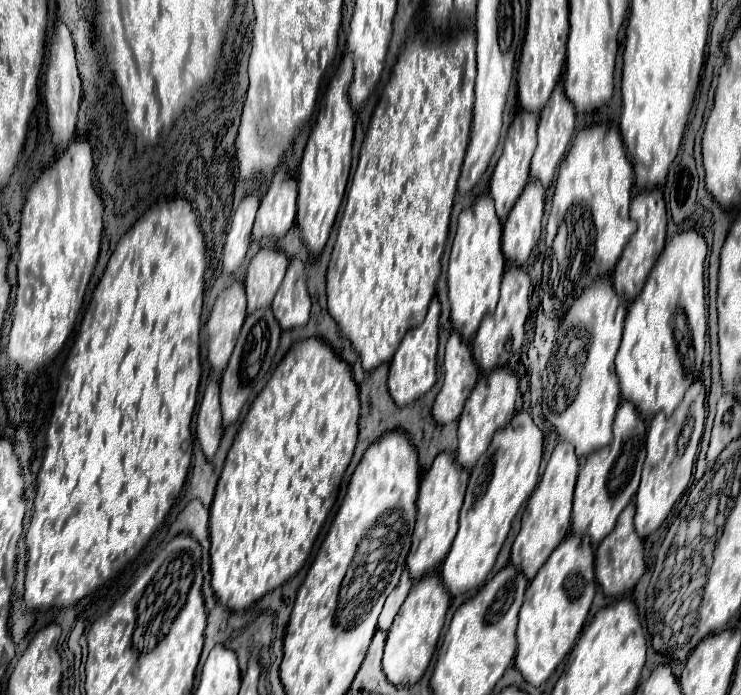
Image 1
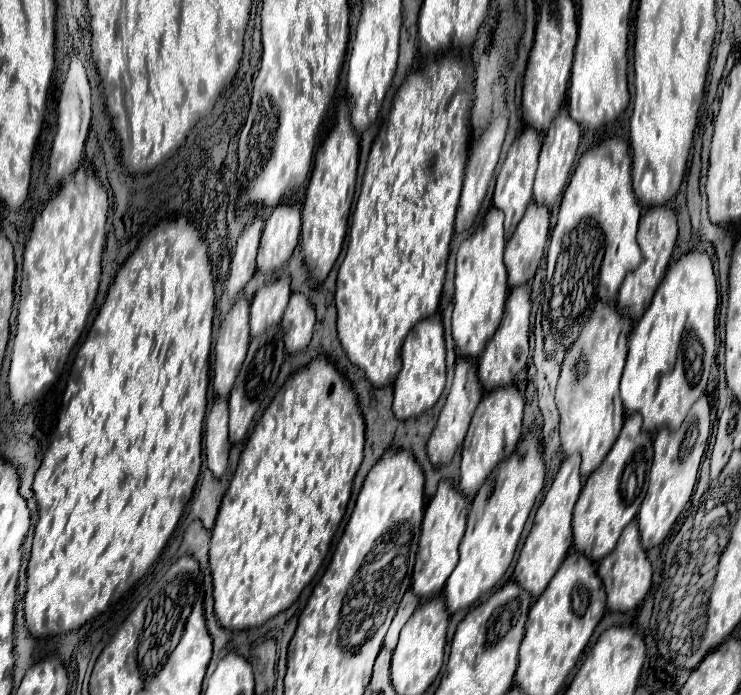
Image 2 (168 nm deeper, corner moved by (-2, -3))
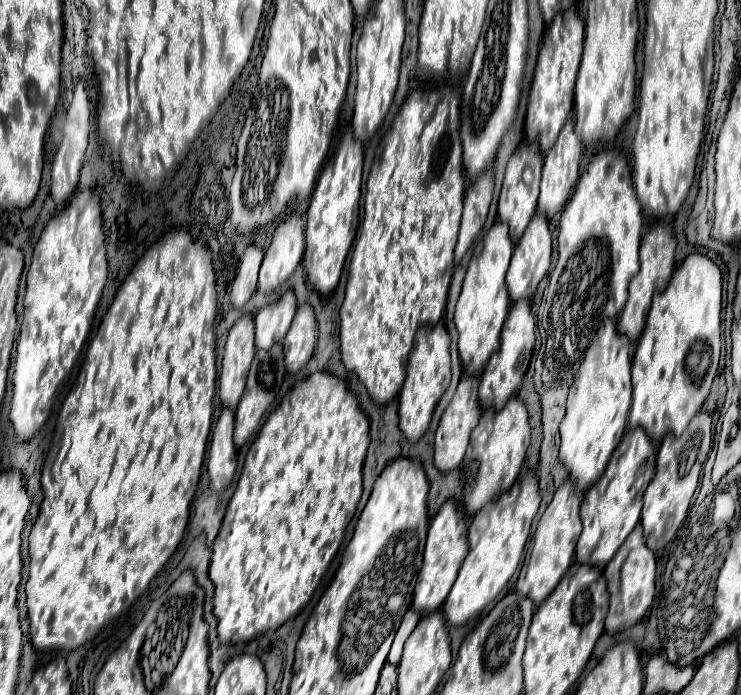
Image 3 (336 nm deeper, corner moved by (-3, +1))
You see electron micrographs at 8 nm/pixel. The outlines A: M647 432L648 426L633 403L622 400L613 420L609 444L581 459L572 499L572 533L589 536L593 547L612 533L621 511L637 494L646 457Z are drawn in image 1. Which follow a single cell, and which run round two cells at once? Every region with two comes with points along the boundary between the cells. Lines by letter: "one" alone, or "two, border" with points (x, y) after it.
A: one

